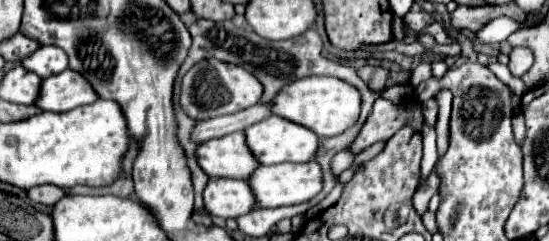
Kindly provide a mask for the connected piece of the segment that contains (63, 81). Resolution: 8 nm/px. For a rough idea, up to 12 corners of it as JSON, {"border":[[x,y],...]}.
{"border":[[82,73],[42,81],[36,107],[70,111],[100,99]]}

